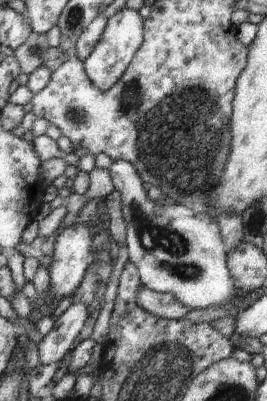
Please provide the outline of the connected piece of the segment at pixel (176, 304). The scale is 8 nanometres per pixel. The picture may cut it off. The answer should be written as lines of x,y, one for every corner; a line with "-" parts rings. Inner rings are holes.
141,284
137,294
137,303
145,311
159,316
161,319
182,319
190,309
185,307
174,295
150,290

